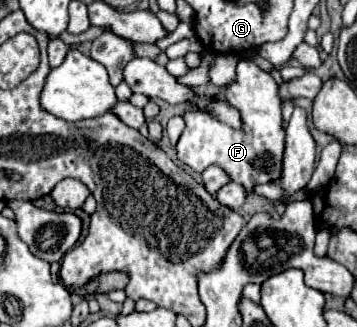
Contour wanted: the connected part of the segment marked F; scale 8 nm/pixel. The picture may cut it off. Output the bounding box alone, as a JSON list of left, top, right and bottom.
[177,59,285,195]

